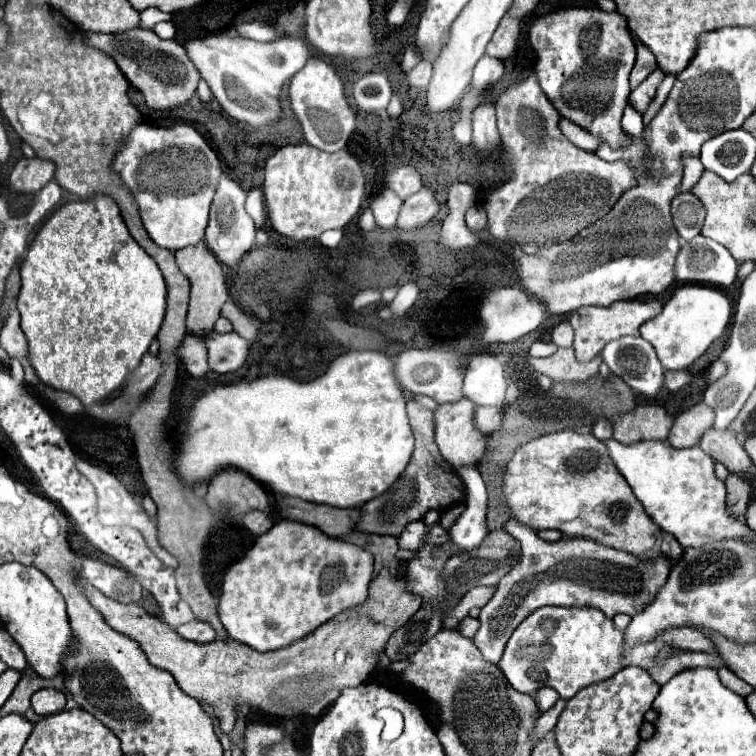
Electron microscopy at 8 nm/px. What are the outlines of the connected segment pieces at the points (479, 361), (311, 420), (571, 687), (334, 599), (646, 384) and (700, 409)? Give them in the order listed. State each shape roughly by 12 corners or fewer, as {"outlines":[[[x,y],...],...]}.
{"outlines":[[[474,354],[462,386],[482,406],[504,406],[504,364]],[[384,352],[312,382],[216,384],[190,410],[186,484],[236,468],[358,508],[414,450]],[[542,606],[510,636],[498,668],[524,694],[564,700],[644,668],[660,686],[722,660],[624,650],[598,608]],[[280,520],[226,572],[232,640],[284,648],[368,598],[374,556]],[[640,336],[602,350],[604,362],[640,396],[652,400],[664,368]],[[698,402],[676,416],[674,448],[694,446],[714,424],[714,410]]]}

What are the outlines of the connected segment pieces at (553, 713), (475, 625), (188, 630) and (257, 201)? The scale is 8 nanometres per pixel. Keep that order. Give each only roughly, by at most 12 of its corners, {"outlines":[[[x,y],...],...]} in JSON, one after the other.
{"outlines":[[[558,700],[550,712],[544,712],[534,728],[532,744],[550,732],[564,710],[564,700]],[[464,618],[458,626],[464,636],[470,638],[478,632],[480,620]],[[202,620],[182,624],[176,632],[184,640],[208,644],[214,628]],[[252,188],[246,198],[246,212],[256,228],[264,226],[262,188]]]}

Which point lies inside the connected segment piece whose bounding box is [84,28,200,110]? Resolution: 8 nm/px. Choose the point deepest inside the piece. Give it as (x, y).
(161, 70)

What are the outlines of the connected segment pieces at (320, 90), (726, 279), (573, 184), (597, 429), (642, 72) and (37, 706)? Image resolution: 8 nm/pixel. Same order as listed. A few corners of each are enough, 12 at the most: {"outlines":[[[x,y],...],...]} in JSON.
{"outlines":[[[310,58],[290,108],[310,146],[338,152],[356,128],[344,84]],[[704,236],[680,242],[676,280],[730,286],[738,264]],[[534,74],[498,96],[494,242],[536,254],[634,186],[576,148]],[[599,419],[593,425],[593,434],[601,441],[613,436],[612,424]],[[638,44],[638,60],[630,74],[636,88],[656,68],[656,60],[646,46]],[[54,688],[38,690],[32,708],[40,716],[62,712],[66,696]]]}

